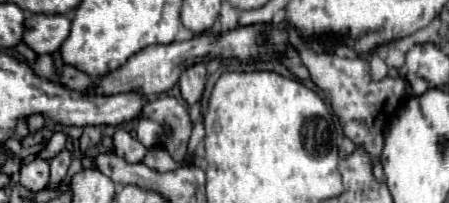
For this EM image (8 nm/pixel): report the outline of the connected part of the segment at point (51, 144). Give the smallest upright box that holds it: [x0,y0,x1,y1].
[30,133,66,159]

